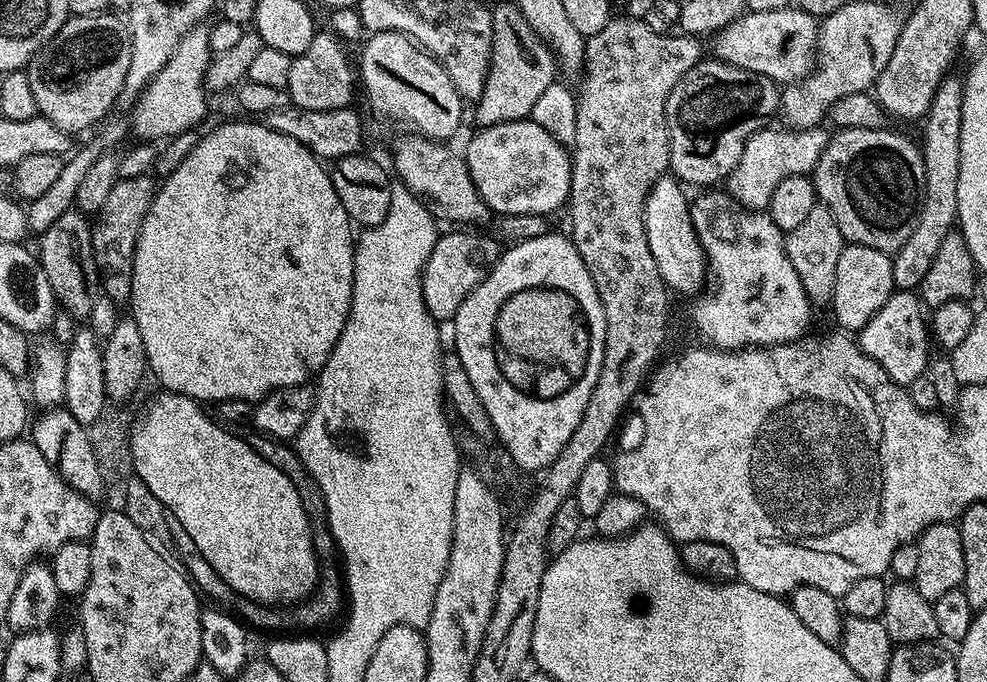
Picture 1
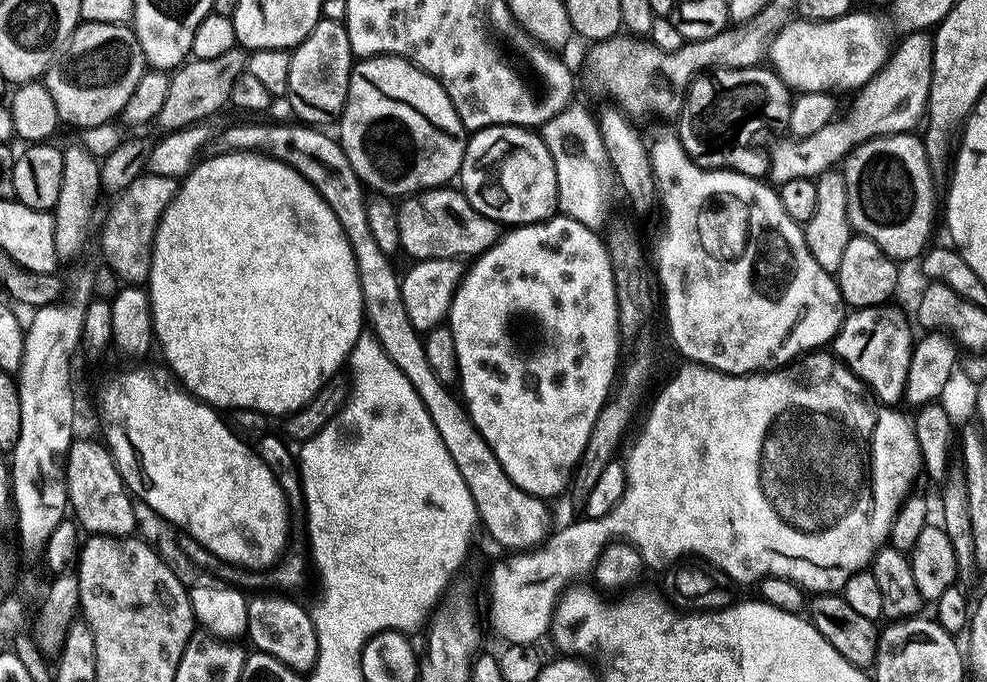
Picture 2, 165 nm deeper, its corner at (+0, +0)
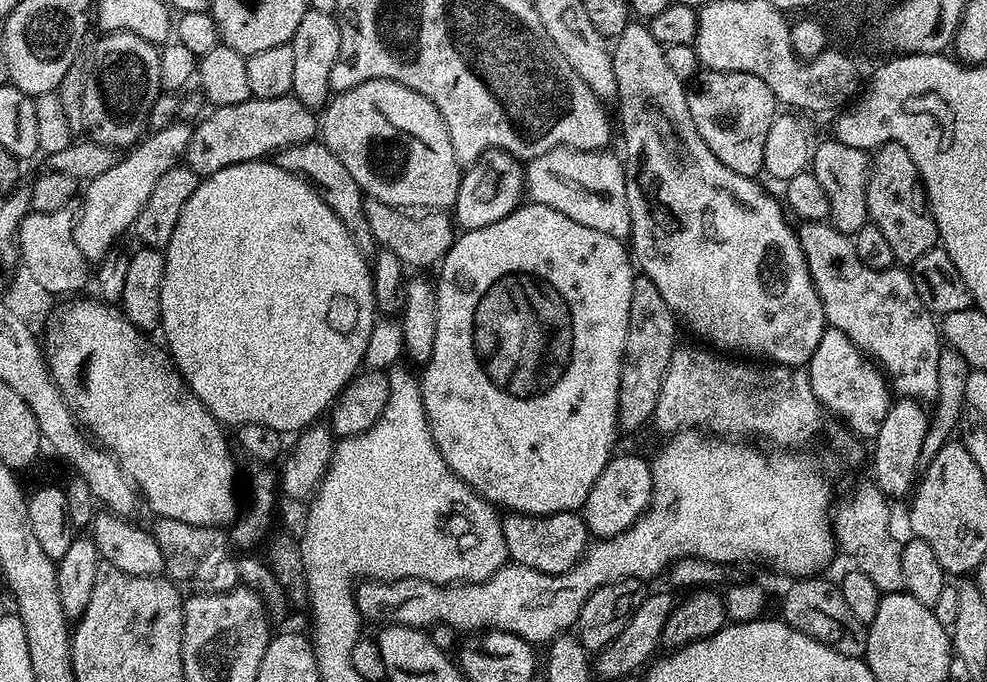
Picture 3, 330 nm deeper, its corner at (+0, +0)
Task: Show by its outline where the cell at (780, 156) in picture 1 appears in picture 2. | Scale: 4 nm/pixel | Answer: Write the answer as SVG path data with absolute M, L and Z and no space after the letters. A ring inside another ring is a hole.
M912 30L907 35L900 46L891 51L878 74L855 93L856 101L848 120L833 119L816 134L780 140L770 148L770 176L777 185L790 182L790 178L811 180L820 176L839 165L856 145L865 144L875 136L896 136L899 132L912 132L921 127L930 94L932 36L924 30Z

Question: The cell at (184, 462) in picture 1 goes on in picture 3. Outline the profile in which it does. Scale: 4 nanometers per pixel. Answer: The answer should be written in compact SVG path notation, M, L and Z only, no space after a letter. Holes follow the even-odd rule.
M84 298L61 303L42 332L48 369L77 421L120 461L120 467L128 473L139 495L148 499L157 517L180 519L215 530L220 528L219 524L235 521L236 460L228 449L220 421L215 420L208 413L208 407L188 389L167 351L159 343L148 340L152 338L135 328L115 303L99 298L80 299Z

